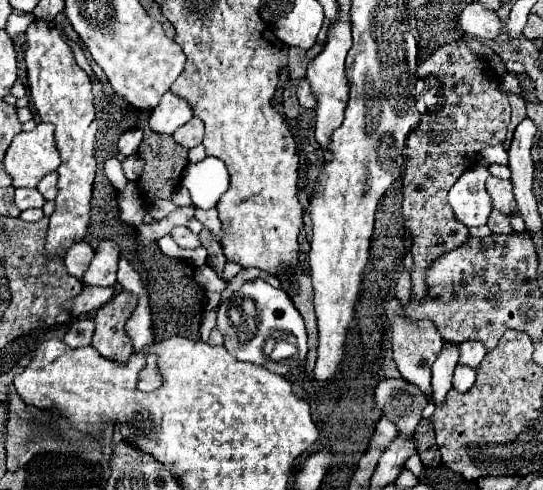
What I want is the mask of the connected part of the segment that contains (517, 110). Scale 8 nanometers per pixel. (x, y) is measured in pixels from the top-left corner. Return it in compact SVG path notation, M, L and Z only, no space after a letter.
M509 96L509 102L511 102L511 122L509 122L509 136L503 142L505 148L511 146L511 136L513 136L515 128L519 126L519 122L527 118L527 114L525 114L525 102L519 96Z

